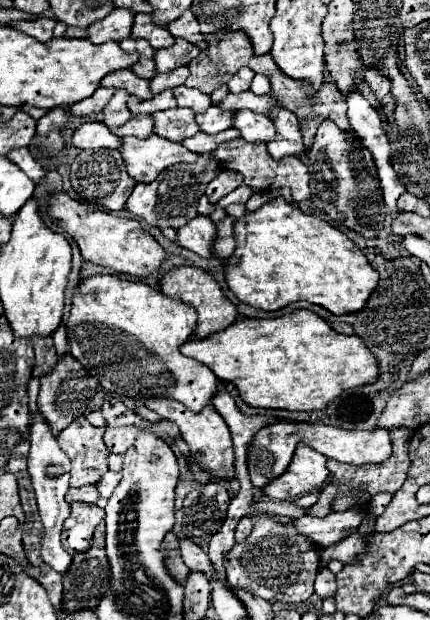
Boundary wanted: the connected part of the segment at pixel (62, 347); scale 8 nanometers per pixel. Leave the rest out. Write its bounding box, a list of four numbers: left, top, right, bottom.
[52,325,68,357]

